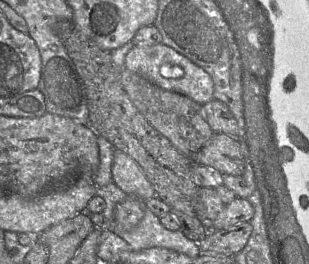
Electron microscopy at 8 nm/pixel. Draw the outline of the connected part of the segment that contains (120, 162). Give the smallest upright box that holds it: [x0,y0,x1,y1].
[112,149,156,202]

